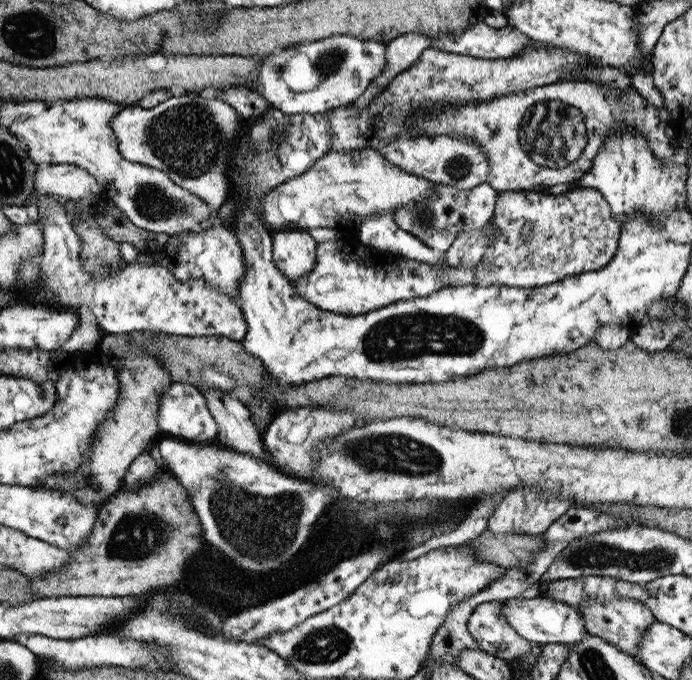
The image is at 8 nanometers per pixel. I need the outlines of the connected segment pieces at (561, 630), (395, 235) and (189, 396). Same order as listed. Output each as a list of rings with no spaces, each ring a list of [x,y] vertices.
[[[538,596],[536,598],[516,597],[514,599],[507,599],[503,601],[503,613],[508,624],[511,624],[513,629],[522,636],[522,638],[529,640],[532,644],[543,646],[556,643],[572,646],[580,642],[587,633],[587,628],[581,612],[576,607],[570,606],[565,602],[555,601],[552,598],[549,599]]]
[[[393,214],[390,215],[372,215],[362,222],[358,229],[358,241],[365,245],[366,248],[372,250],[376,254],[395,254],[408,260],[416,260],[418,262],[436,265],[438,261],[444,258],[442,251],[433,250],[426,246],[420,239],[412,235],[410,232],[404,231],[396,226]]]
[[[172,381],[160,395],[158,426],[161,435],[180,438],[190,443],[217,443],[217,424],[211,417],[205,396],[193,384]]]

